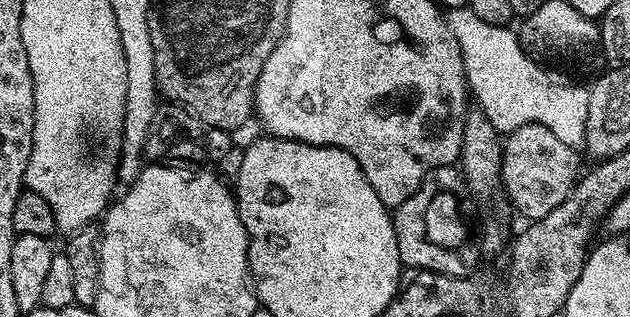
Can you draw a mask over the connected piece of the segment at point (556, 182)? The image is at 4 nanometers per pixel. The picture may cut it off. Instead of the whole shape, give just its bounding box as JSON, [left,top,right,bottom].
[500,123,581,222]

